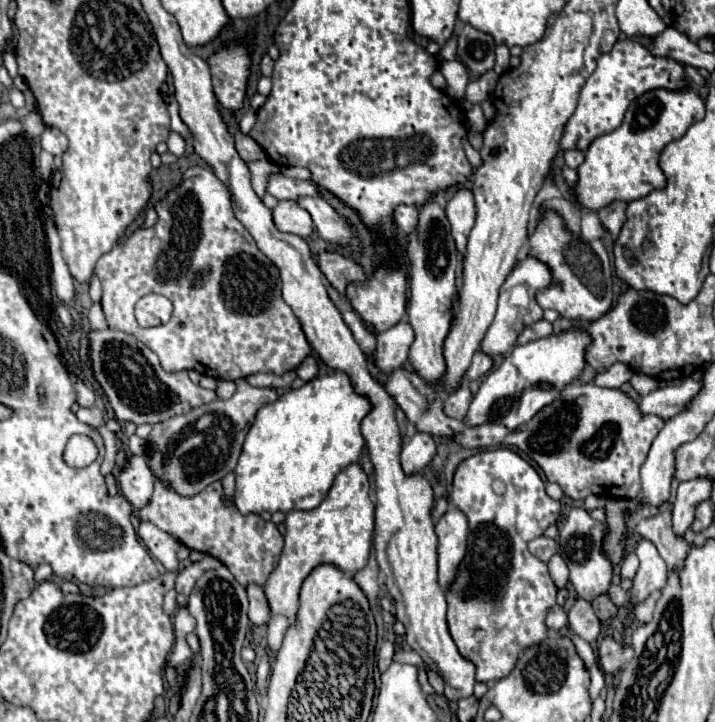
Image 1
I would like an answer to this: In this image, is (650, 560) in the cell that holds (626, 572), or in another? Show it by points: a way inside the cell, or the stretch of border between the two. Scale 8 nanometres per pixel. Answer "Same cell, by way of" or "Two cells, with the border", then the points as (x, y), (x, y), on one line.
Two cells, with the border (630, 581), (635, 577), (635, 574), (637, 573), (637, 570), (640, 566), (639, 559), (635, 551)

